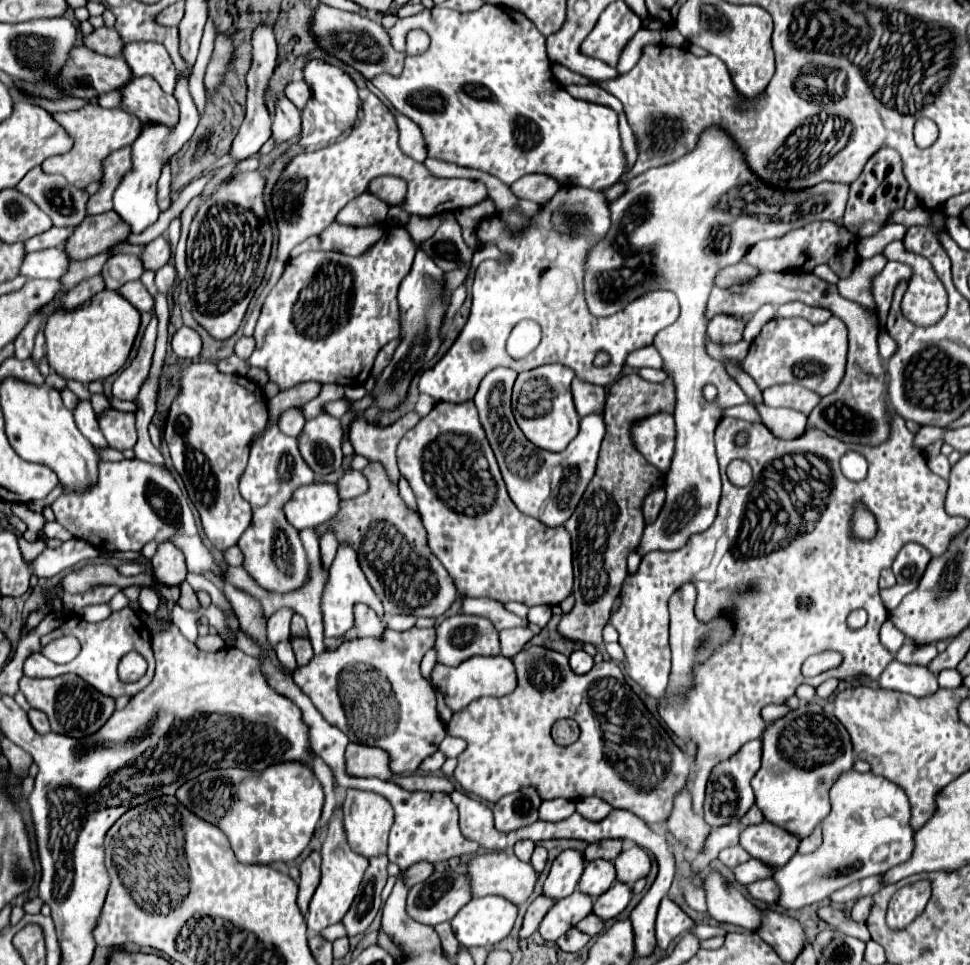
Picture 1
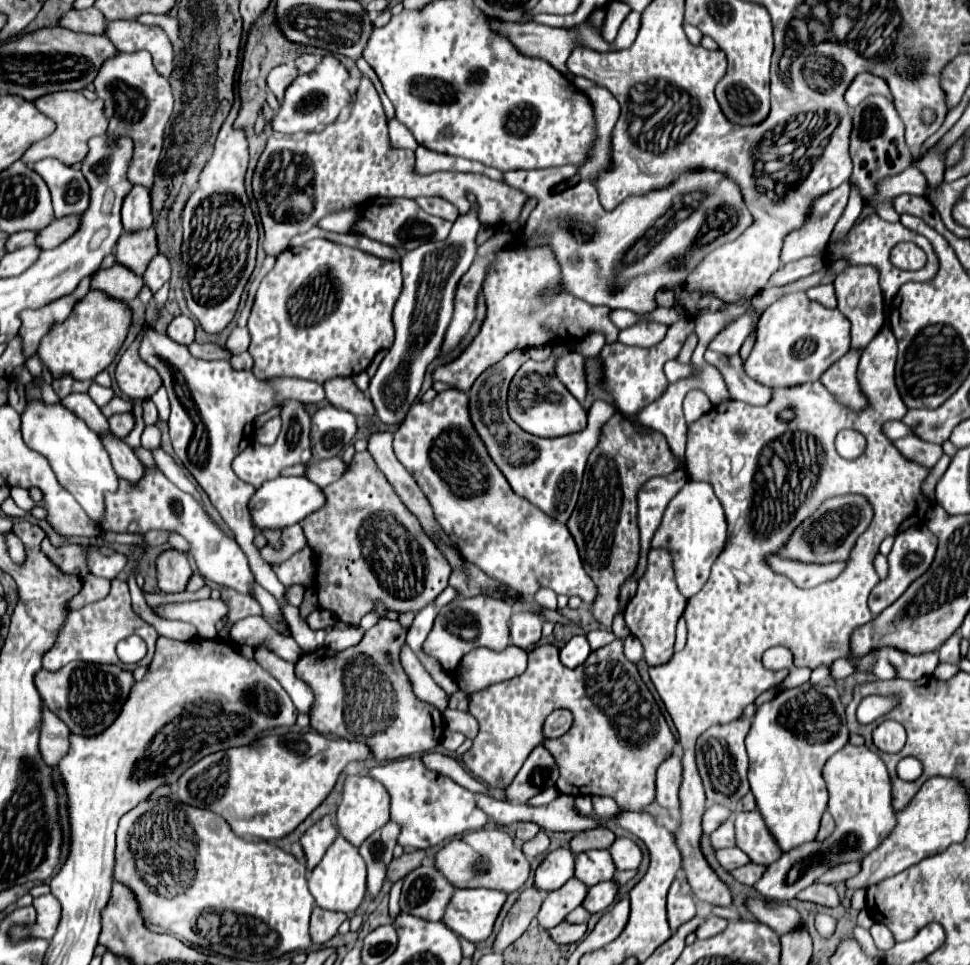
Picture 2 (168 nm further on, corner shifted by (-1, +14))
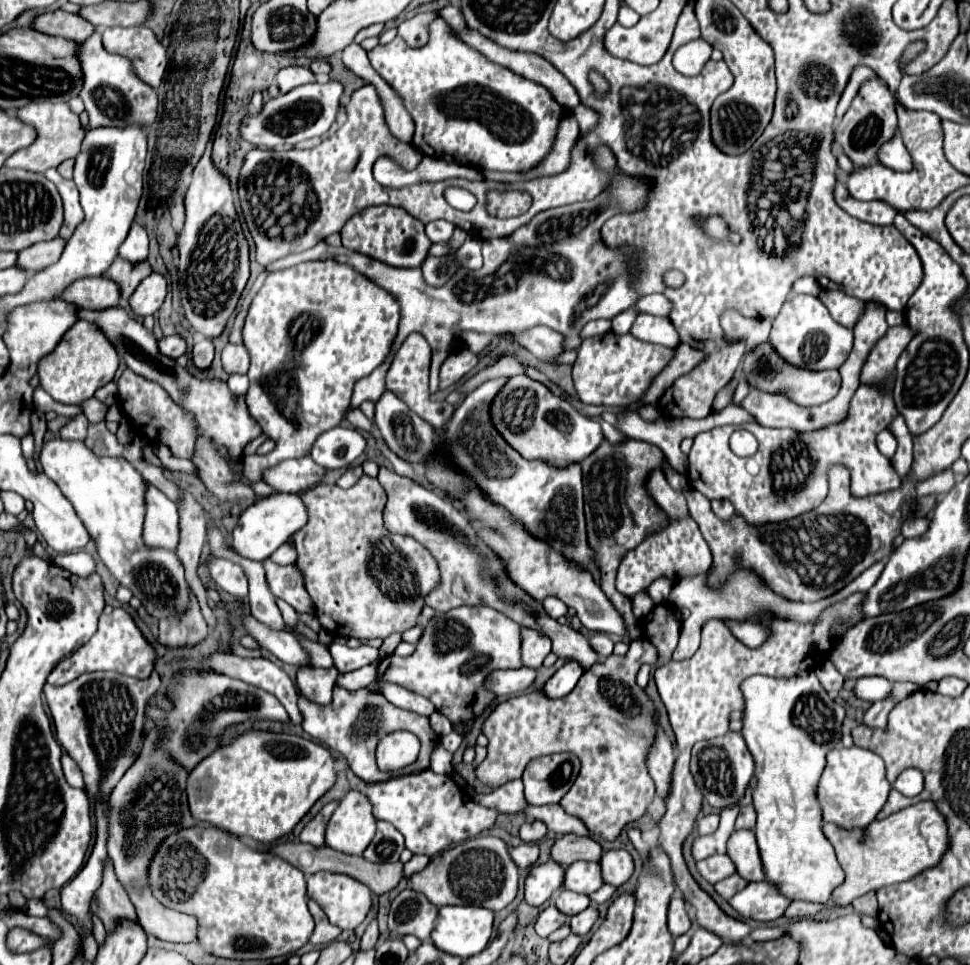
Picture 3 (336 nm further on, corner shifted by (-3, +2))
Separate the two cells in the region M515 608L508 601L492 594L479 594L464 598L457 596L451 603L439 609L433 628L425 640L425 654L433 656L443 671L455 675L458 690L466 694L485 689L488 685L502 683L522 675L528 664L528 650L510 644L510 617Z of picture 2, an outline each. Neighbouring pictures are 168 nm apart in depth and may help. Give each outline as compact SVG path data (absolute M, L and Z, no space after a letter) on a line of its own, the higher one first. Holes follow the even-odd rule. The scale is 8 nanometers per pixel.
M479 594L464 598L457 596L451 603L439 609L433 628L425 640L425 654L433 656L443 671L454 675L462 657L478 647L501 651L510 644L510 617L515 608L508 601L492 594Z
M509 644L501 651L478 647L462 657L454 675L458 690L466 694L522 675L528 664L528 650Z

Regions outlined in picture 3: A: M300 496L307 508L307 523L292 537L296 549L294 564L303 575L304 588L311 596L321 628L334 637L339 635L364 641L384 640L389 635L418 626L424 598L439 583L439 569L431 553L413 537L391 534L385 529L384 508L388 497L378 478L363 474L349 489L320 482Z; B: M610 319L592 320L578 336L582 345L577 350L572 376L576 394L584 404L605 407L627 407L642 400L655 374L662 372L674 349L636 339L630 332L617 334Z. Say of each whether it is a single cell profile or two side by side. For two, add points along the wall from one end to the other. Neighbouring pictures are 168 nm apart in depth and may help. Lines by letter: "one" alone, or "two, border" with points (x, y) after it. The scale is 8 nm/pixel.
A: one
B: two, border (612, 330), (587, 336), (581, 341)

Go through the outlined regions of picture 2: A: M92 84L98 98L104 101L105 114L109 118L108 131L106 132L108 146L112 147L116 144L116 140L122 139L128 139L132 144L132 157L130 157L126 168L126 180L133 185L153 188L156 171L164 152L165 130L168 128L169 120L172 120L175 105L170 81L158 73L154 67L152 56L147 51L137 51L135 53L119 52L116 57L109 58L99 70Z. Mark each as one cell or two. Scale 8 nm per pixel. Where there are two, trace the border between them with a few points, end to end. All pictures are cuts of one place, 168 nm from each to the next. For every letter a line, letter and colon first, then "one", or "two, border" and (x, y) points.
A: one

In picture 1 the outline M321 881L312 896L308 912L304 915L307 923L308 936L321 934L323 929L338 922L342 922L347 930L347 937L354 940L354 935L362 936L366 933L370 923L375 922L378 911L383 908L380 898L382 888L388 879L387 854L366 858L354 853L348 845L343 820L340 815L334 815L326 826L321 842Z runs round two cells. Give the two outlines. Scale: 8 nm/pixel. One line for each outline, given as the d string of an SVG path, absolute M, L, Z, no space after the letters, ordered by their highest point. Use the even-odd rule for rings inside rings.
M338 814L334 815L326 826L320 852L322 857L321 881L310 900L308 912L304 915L308 936L321 934L321 931L329 925L341 922L357 897L363 875L369 865L369 858L358 855L350 849L342 817Z
M387 854L369 858L369 865L363 875L357 897L353 900L346 916L341 919L347 930L347 937L351 940L354 940L354 935L358 933L359 936L366 933L370 923L375 922L379 917L378 911L384 904L380 893L389 877L386 870L388 862Z

